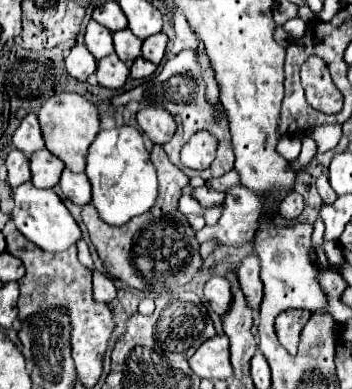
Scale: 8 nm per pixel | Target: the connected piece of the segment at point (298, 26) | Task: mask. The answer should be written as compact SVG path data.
M300 18L291 19L282 24L283 29L289 33L290 37L293 39L301 38L307 28L307 24Z

